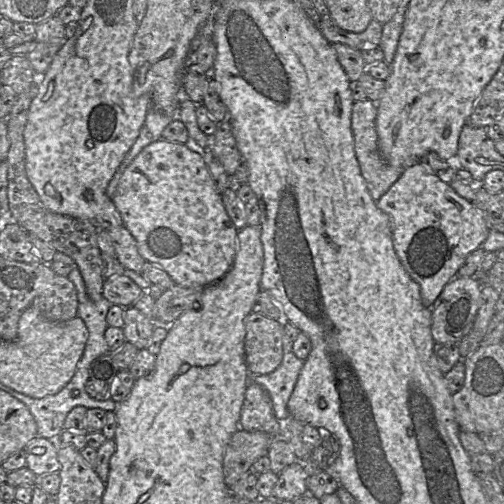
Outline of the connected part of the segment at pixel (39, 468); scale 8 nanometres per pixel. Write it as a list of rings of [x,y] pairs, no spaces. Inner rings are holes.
[[[35,437],[24,447],[26,467],[36,476],[59,473],[57,449],[47,438]]]

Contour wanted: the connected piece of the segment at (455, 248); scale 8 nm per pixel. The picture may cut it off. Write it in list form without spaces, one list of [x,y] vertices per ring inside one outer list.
[[[421,161],[405,168],[376,205],[392,217],[392,241],[395,253],[407,274],[418,284],[423,305],[432,309],[447,283],[457,276],[467,256],[481,247],[487,239],[490,229],[481,211],[473,203],[459,196],[448,183]]]

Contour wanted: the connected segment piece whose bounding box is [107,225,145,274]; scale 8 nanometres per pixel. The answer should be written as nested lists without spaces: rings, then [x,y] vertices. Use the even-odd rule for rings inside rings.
[[[124,225],[107,231],[116,252],[116,258],[125,269],[143,271],[145,259],[140,255],[137,242]]]

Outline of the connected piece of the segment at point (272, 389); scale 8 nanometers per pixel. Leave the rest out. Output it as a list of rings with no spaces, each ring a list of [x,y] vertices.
[[[284,332],[281,364],[269,374],[250,375],[249,372],[249,380],[268,392],[277,419],[291,417],[288,401],[304,365],[304,361],[294,354],[292,345],[293,341]]]

